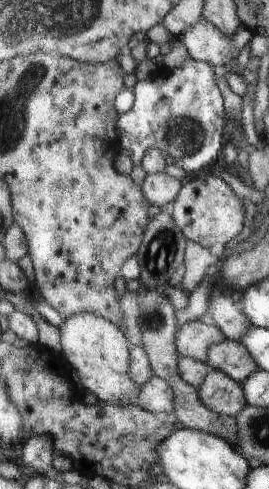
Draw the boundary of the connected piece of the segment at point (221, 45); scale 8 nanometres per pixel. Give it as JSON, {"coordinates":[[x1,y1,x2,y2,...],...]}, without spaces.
{"coordinates":[[201,17,195,26,183,32,180,39,193,60,206,62,212,67,223,70,226,64,239,57,253,35,251,30,243,26,237,34,227,36,226,33,215,28,211,21]]}

